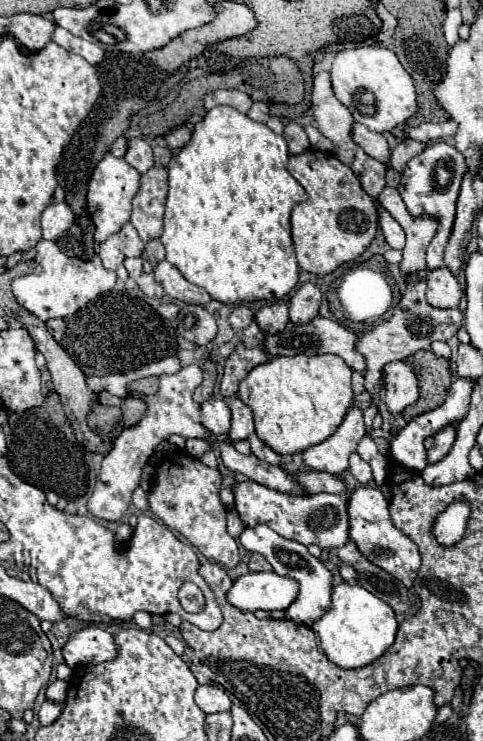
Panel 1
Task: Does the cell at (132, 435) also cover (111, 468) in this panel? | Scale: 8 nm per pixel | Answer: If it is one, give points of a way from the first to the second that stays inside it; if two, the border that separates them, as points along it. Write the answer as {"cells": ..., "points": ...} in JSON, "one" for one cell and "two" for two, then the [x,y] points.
{"cells":"one","points":[[120,449]]}

